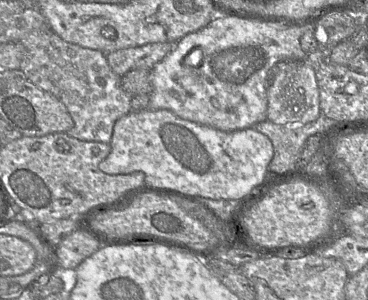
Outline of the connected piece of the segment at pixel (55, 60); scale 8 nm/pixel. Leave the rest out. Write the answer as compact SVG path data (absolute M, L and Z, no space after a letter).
M48 26L35 29L19 41L25 47L25 58L19 70L34 85L47 91L67 107L74 126L68 135L83 141L110 143L115 122L131 112L131 98L100 50L68 42Z

